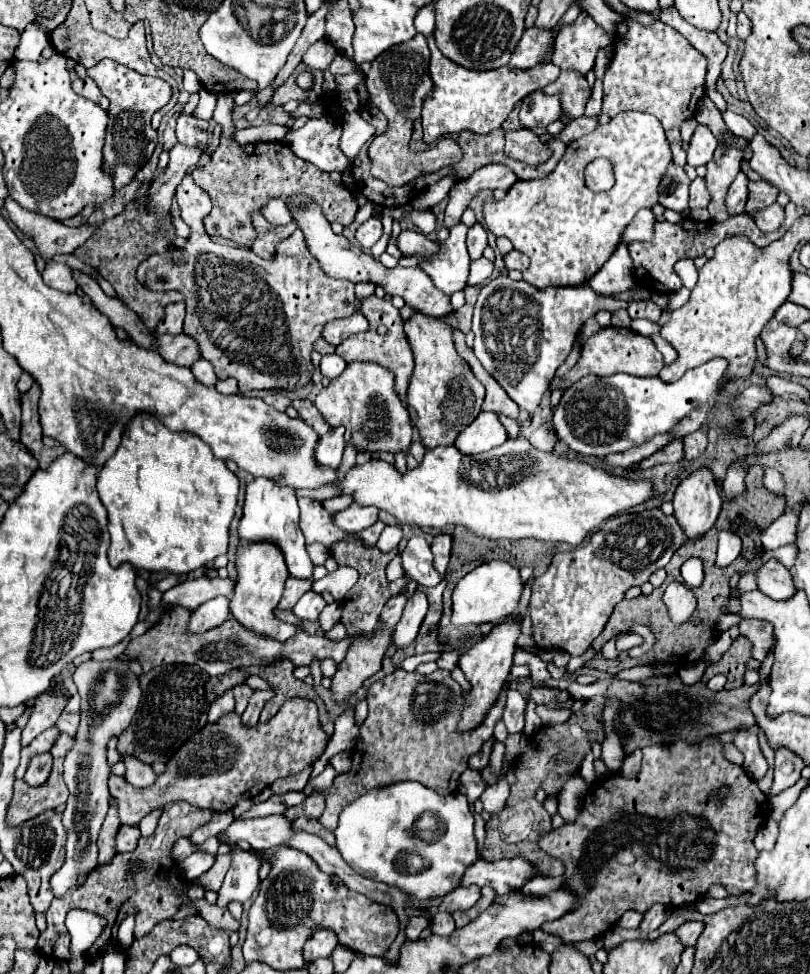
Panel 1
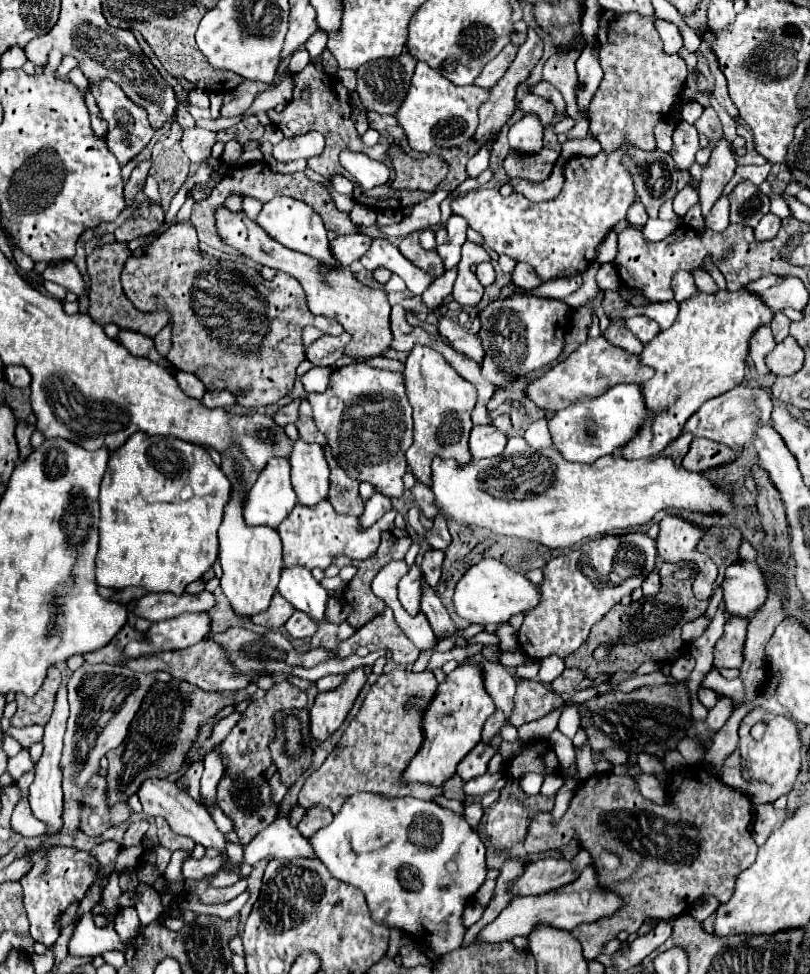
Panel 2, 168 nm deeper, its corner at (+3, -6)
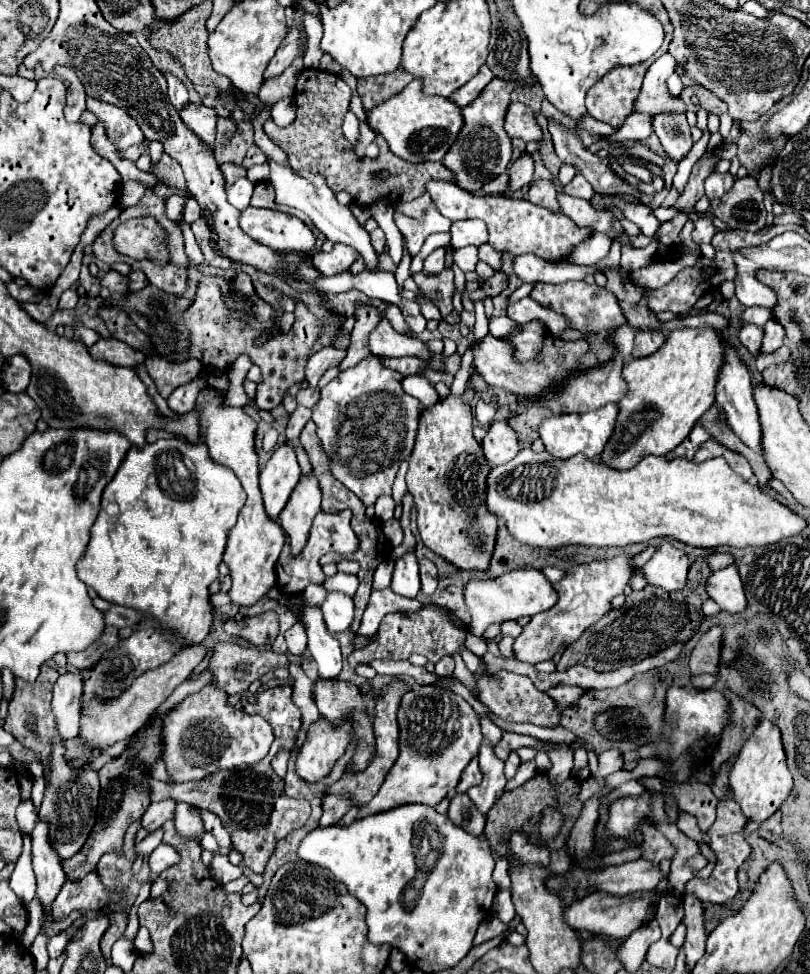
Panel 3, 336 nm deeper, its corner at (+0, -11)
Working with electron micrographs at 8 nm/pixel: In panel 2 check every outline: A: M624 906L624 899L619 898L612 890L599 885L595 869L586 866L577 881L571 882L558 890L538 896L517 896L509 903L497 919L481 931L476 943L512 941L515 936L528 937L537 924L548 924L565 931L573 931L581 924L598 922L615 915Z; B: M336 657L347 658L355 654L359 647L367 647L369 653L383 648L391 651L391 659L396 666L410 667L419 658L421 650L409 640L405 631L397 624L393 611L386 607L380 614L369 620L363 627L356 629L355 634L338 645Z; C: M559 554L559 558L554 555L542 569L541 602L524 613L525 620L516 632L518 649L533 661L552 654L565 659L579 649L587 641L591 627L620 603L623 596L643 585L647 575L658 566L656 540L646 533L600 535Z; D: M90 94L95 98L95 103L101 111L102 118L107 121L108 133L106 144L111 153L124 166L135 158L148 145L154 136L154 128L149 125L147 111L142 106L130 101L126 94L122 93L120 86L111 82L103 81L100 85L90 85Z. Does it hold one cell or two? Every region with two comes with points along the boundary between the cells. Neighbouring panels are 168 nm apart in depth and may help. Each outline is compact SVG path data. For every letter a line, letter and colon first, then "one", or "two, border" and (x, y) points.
A: one
B: one
C: one
D: one

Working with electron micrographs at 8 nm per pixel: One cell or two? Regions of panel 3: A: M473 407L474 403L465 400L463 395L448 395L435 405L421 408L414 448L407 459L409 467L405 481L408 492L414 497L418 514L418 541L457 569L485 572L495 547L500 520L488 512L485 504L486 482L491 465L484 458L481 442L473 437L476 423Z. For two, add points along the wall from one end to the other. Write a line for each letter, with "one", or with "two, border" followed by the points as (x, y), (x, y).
A: one

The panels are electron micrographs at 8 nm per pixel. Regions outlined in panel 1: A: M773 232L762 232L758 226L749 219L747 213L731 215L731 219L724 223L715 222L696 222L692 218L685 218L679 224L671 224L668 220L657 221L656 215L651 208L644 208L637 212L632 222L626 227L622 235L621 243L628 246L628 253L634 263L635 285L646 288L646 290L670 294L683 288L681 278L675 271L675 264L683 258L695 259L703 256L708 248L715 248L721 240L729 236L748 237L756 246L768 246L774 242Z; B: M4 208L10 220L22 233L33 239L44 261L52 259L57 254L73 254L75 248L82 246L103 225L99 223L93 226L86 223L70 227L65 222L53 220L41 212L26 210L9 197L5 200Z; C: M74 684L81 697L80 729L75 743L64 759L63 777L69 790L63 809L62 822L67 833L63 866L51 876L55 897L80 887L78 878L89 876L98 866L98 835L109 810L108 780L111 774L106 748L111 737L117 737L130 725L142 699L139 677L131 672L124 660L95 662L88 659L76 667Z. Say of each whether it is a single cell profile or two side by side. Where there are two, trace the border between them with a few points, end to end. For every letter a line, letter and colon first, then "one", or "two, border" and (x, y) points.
A: two, border (656, 220), (650, 239), (634, 240), (627, 245)
B: one
C: one

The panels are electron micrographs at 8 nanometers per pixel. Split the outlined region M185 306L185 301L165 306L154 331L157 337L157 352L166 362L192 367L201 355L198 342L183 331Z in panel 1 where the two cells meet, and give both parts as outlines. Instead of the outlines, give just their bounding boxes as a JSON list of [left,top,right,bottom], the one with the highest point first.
[[154,302,186,334],[157,334,200,367]]

